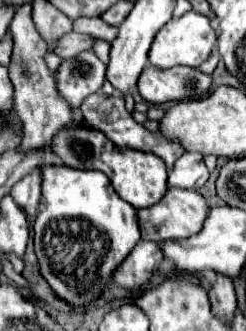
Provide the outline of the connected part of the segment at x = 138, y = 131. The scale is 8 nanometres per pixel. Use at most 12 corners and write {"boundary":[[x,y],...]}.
{"boundary":[[119,95],[83,101],[85,127],[115,145],[161,157],[171,169],[183,149],[147,131]]}

